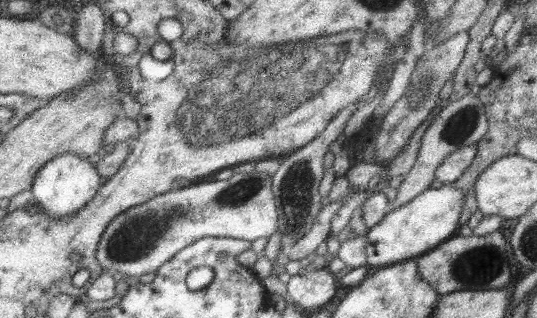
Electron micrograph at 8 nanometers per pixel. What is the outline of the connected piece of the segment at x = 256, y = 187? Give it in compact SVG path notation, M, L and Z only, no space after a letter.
M239 172L239 174L233 174L228 180L217 180L210 182L201 182L201 184L193 184L193 186L181 185L179 188L174 188L169 192L163 194L163 196L156 196L145 202L139 204L136 207L130 208L125 212L122 212L112 223L109 224L105 234L102 236L100 247L98 248L97 258L102 265L102 268L106 271L113 271L118 276L143 276L143 274L149 274L149 272L157 272L159 267L163 267L168 260L171 260L178 252L181 252L184 248L187 248L190 244L196 243L199 239L204 239L207 237L229 237L241 240L246 240L251 242L256 238L268 237L276 232L276 204L274 201L274 194L272 193L272 176L266 174L265 172Z

